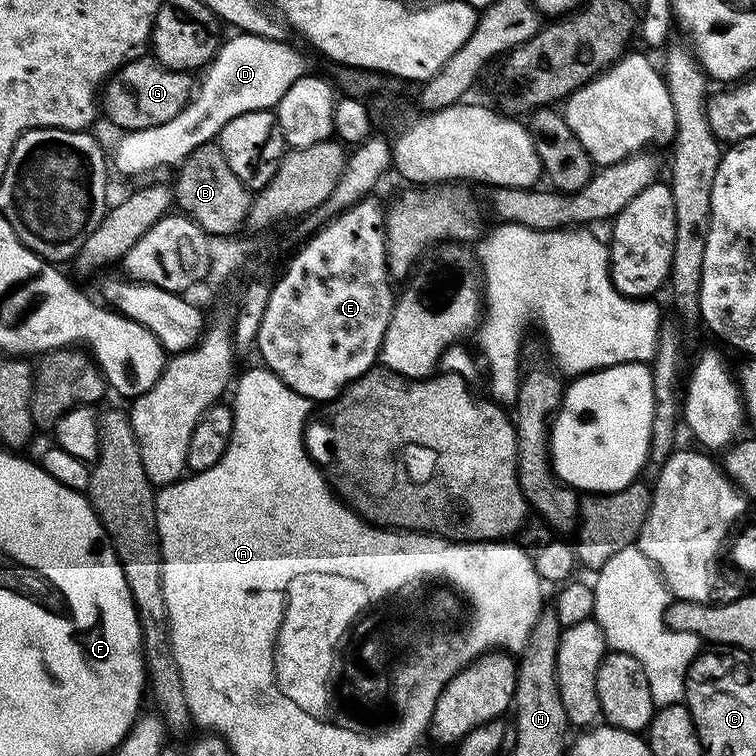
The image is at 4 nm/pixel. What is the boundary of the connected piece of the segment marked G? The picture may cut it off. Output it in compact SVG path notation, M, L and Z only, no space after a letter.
M143 55L122 65L102 89L102 112L109 116L118 129L136 131L168 122L182 111L193 97L194 80L187 72L175 72L162 66L155 58Z

